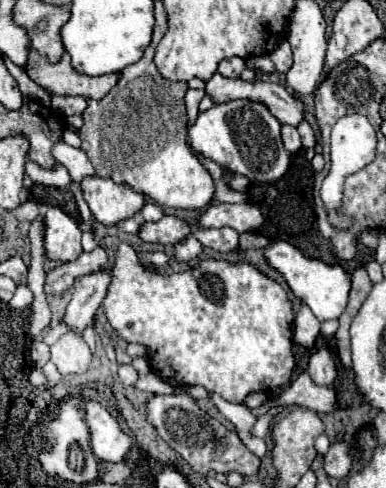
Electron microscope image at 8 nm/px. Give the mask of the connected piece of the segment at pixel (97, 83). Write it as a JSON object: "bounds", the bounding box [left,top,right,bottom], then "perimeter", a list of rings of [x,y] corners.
{"bounds":[25,50,121,100],"perimeter":[[[31,50],[25,72],[35,84],[45,88],[47,92],[61,96],[83,96],[93,100],[101,100],[121,78],[121,74],[117,72],[109,76],[81,76],[79,72],[73,72],[67,52],[57,64],[51,64],[49,60],[45,60],[45,56]]]}

